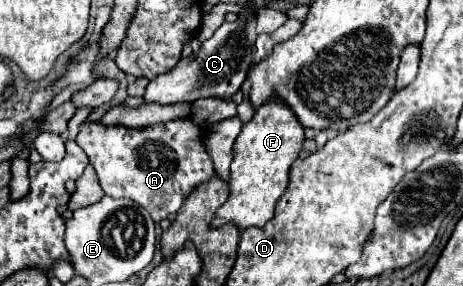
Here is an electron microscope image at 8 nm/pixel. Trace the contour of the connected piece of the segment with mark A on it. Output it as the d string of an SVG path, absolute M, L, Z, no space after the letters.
M191 118L169 120L145 128L129 128L121 124L105 126L99 120L85 120L77 136L77 144L89 156L99 184L107 196L131 198L139 202L155 222L175 214L183 200L215 174L213 160L205 150L205 128L197 128Z

